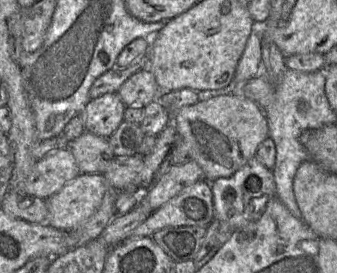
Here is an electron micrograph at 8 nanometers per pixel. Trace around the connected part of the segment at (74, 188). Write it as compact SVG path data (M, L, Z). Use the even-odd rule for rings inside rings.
M80 173L61 190L46 199L48 224L69 230L92 216L110 186L100 173Z

